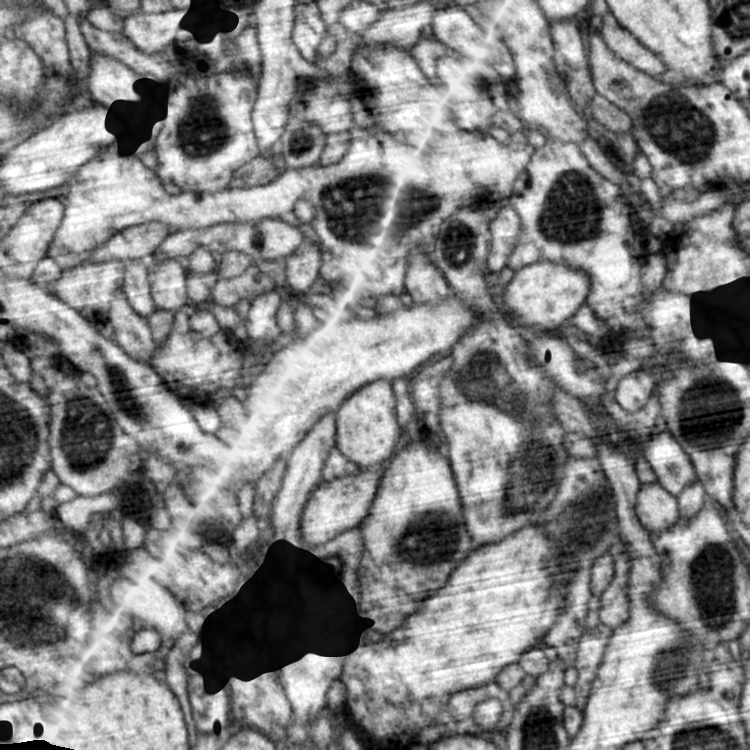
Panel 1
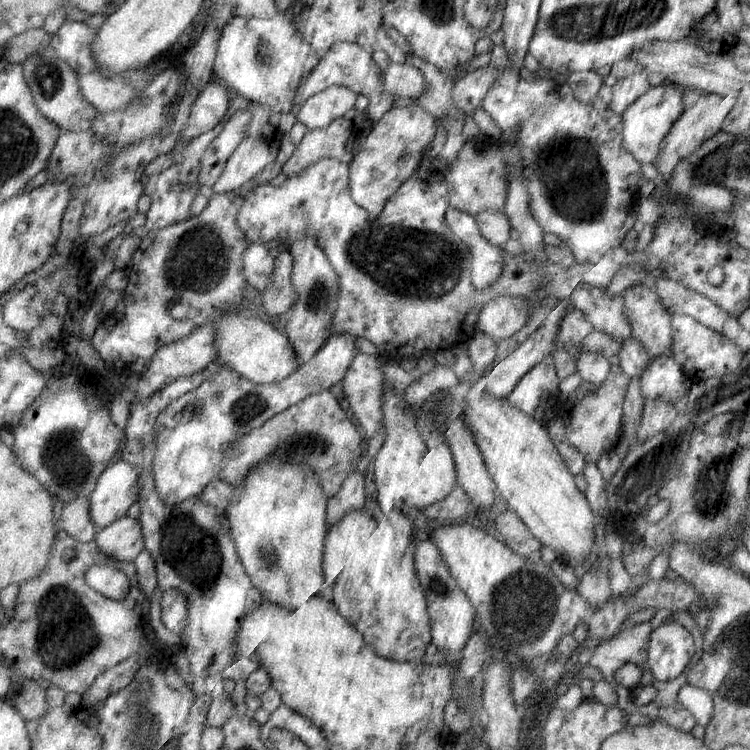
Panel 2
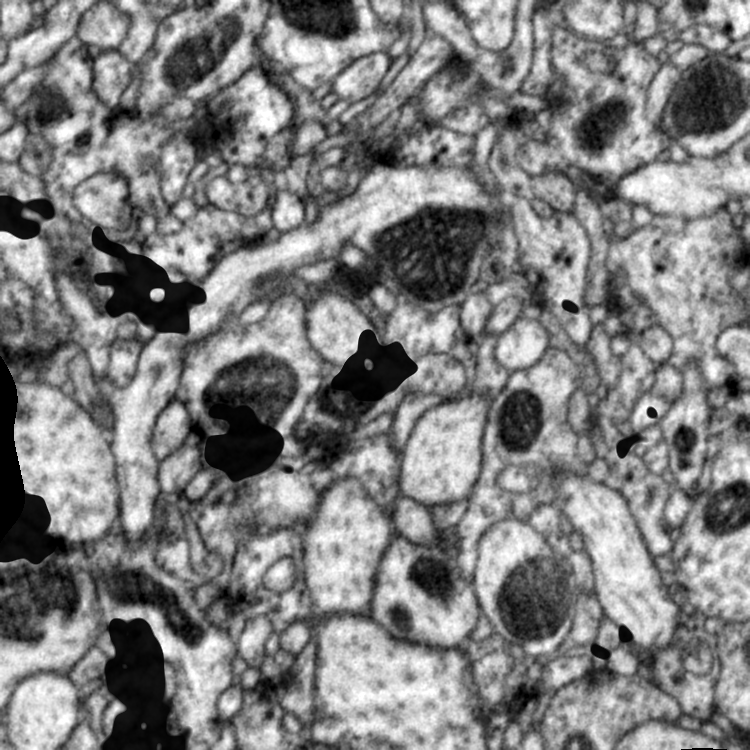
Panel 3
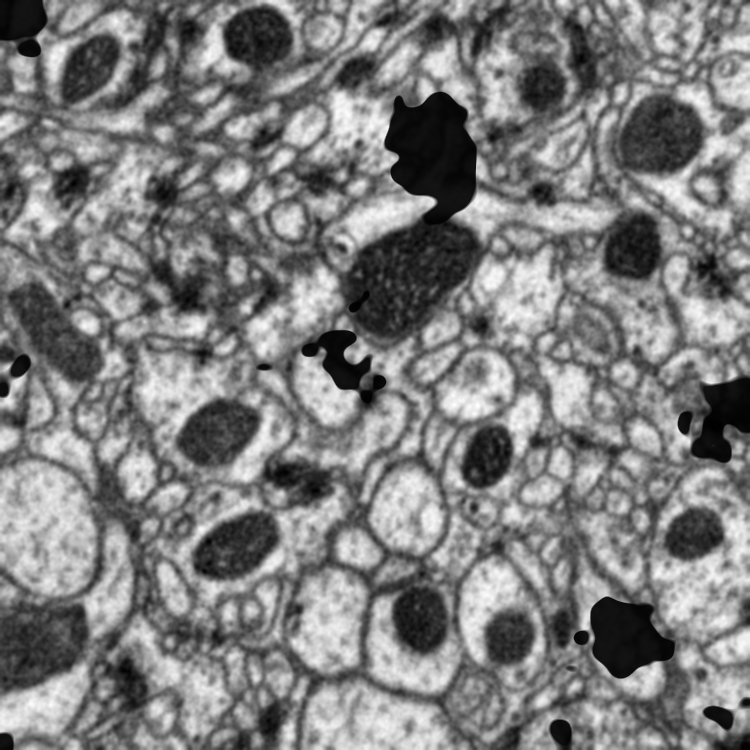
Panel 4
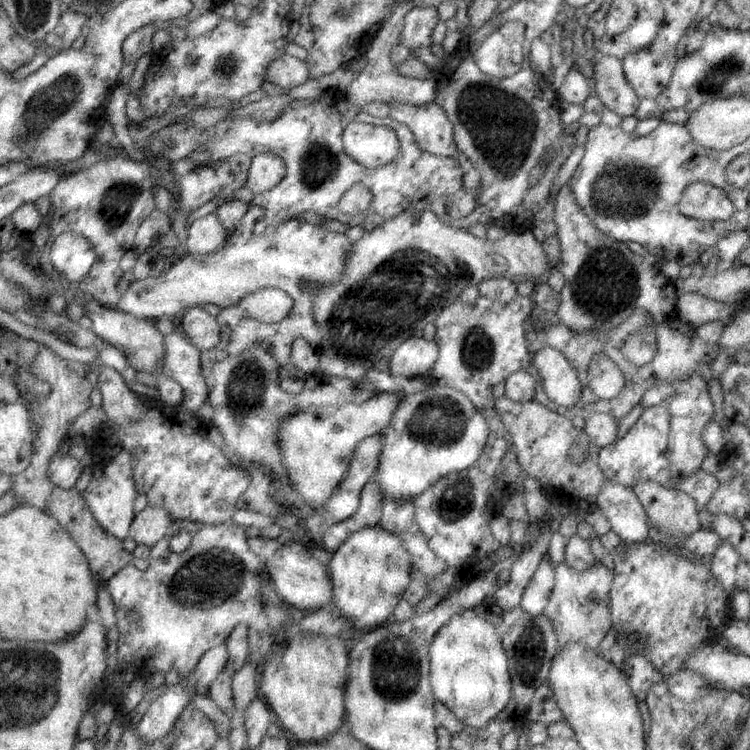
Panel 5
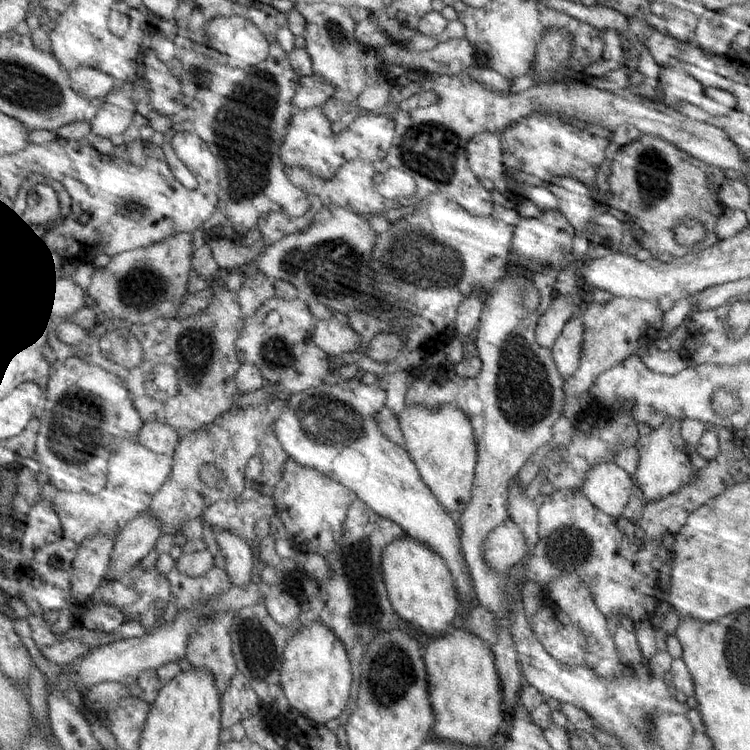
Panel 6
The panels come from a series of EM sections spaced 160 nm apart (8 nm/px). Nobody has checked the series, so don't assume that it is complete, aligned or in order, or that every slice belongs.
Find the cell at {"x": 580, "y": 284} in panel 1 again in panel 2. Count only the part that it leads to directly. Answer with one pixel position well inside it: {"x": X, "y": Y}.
{"x": 250, "y": 346}

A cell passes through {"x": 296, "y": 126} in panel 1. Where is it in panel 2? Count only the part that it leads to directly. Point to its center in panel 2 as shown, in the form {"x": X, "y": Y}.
{"x": 493, "y": 225}

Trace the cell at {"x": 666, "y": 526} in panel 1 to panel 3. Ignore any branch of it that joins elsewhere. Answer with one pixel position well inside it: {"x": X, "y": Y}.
{"x": 174, "y": 472}

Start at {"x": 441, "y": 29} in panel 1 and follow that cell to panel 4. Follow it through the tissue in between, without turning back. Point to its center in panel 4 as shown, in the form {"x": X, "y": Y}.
{"x": 303, "y": 128}

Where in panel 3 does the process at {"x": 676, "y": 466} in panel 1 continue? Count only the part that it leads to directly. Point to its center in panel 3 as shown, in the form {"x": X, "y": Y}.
{"x": 172, "y": 427}

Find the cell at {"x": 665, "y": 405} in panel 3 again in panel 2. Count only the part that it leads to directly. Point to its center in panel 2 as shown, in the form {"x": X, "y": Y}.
{"x": 663, "y": 378}

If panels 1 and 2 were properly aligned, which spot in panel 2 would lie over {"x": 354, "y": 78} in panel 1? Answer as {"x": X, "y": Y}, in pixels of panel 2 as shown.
{"x": 438, "y": 143}

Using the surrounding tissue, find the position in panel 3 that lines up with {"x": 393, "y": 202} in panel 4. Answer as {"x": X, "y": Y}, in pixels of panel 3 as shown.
{"x": 436, "y": 167}

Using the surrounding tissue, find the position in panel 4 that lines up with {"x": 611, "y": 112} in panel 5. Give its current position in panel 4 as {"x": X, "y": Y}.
{"x": 642, "y": 72}

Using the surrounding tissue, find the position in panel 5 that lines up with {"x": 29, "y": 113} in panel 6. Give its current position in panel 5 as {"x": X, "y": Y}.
{"x": 712, "y": 100}

